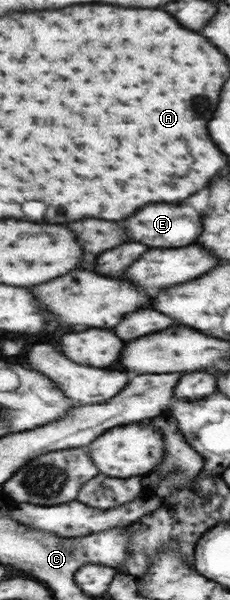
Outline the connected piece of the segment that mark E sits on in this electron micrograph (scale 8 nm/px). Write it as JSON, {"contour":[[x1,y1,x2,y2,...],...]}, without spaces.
{"contour":[[151,204,151,206,139,210,135,216,123,220,123,226,125,226,131,242,143,242,153,248,189,246,203,232,201,214,193,206,177,206,177,204]]}

